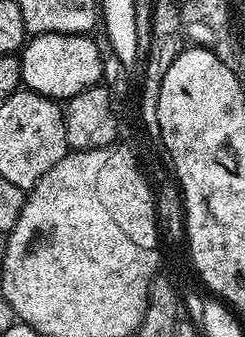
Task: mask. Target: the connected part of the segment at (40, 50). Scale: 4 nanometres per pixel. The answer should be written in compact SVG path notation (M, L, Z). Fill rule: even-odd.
M43 33L32 36L19 52L21 82L28 90L54 101L68 101L83 89L98 86L101 79L101 51L89 35Z

